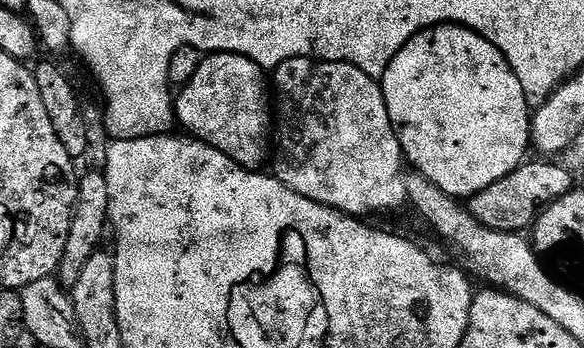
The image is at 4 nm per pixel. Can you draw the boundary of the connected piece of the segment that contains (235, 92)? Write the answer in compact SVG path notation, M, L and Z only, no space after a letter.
M217 51L204 58L193 81L180 91L173 103L173 114L188 136L221 149L237 165L248 169L262 168L266 159L268 162L273 147L273 91L264 68L244 55Z

